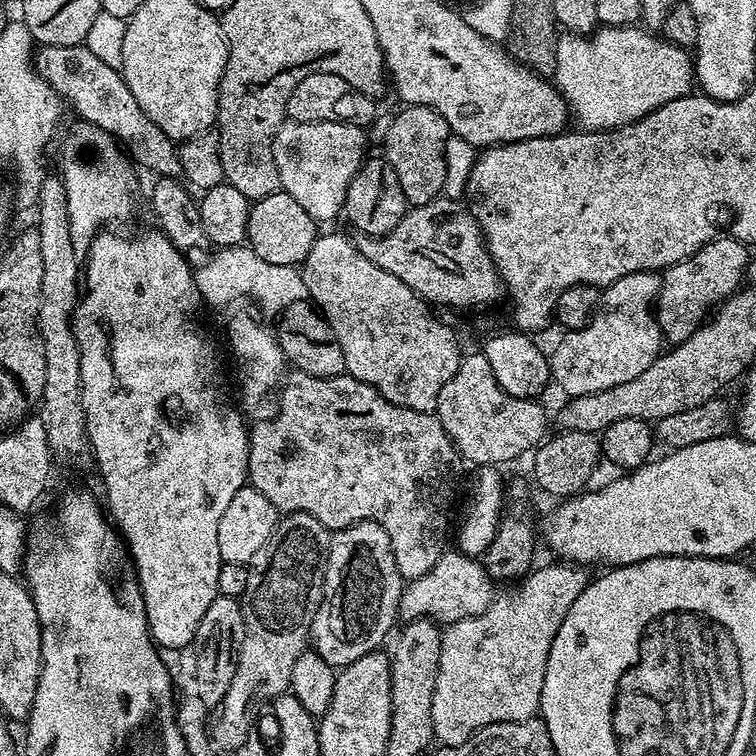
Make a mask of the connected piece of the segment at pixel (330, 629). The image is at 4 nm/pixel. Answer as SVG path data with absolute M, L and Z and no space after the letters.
M363 520L339 529L328 547L324 597L314 614L311 647L336 670L362 658L362 654L377 651L387 638L392 623L397 623L404 586L390 534L386 534L383 524Z

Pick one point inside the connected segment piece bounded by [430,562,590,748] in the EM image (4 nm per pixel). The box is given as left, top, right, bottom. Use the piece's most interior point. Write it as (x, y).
(493, 666)

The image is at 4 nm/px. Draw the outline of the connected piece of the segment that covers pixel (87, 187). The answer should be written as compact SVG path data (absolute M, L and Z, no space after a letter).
M81 123L68 136L60 152L58 175L66 190L66 210L70 218L70 238L77 254L87 253L92 239L111 220L132 216L132 171L134 165L115 136Z

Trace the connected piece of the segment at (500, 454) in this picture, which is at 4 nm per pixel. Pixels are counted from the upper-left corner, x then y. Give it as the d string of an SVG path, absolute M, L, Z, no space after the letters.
M483 354L465 355L454 378L442 386L434 415L442 422L446 434L452 439L452 445L467 463L469 460L475 466L504 466L507 460L516 460L523 452L531 453L545 439L549 431L548 416L540 403L539 399L527 400L506 394L506 390L498 386L498 378L494 378L494 370L490 370L490 362L486 362Z

